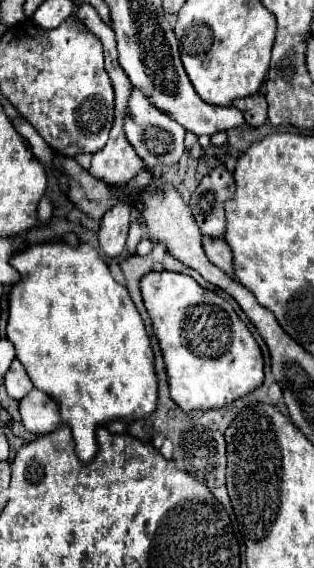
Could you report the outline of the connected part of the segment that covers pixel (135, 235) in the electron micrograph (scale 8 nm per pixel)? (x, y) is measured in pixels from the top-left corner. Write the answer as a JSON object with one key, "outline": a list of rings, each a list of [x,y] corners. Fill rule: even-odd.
{"outline":[[[131,221],[131,229],[129,229],[129,237],[127,237],[127,249],[131,251],[131,255],[135,253],[135,247],[141,239],[143,239],[143,229],[141,229],[139,221]]]}

